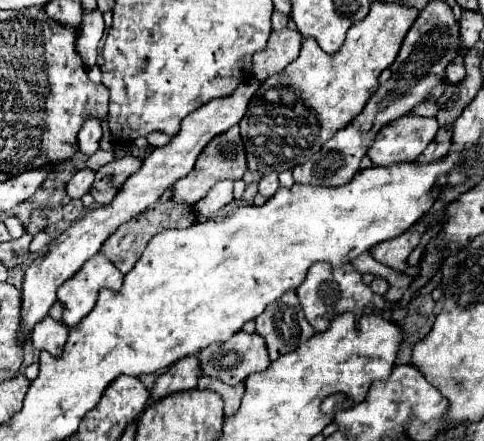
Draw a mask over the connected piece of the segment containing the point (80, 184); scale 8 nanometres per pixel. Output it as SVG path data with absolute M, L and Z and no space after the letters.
M81 169L81 171L73 173L71 181L65 185L67 195L71 199L81 199L89 191L89 187L93 183L93 177L95 177L95 171L91 171L91 169Z

